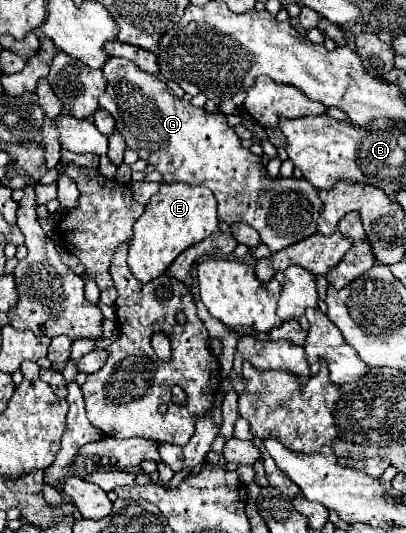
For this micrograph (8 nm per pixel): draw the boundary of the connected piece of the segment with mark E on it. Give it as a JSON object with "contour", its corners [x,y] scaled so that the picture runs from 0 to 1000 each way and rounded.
{"contour":[[[401,341],[397,356],[372,368],[352,405],[328,424],[333,439],[318,462],[318,503],[347,529],[372,529],[397,518],[451,469],[520,443],[534,428],[534,379],[515,353],[466,349],[456,341]]]}

